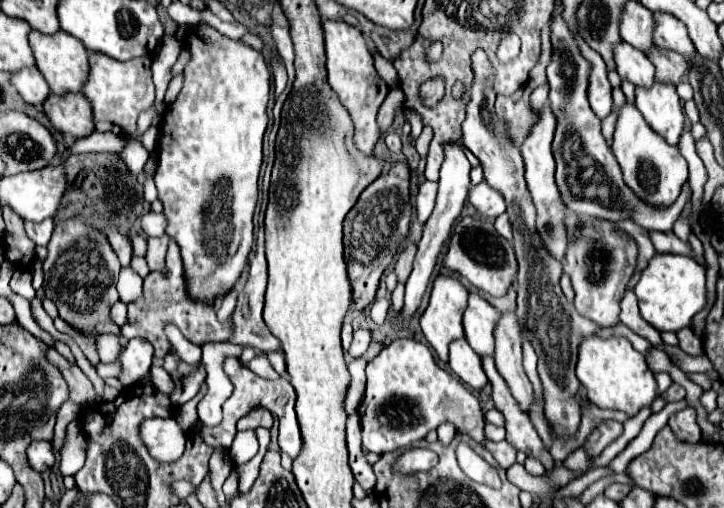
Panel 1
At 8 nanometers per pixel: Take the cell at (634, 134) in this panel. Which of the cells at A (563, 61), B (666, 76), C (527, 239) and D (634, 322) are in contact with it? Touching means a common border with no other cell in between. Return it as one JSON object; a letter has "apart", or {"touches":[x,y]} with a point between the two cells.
{"A":{"touches":[632,189]},"B":"apart","C":"apart","D":"apart"}

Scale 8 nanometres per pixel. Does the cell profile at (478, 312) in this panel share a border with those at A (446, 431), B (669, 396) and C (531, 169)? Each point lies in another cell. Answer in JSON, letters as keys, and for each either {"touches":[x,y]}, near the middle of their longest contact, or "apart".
{"A":"apart","B":"apart","C":"apart"}

